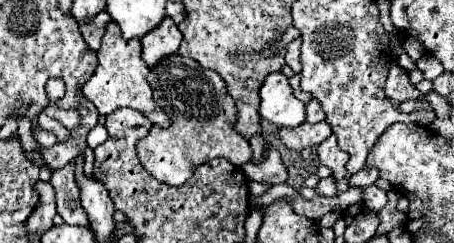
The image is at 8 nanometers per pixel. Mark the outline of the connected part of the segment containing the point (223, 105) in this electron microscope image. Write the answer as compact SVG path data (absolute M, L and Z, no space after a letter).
M171 55L151 67L149 83L155 103L171 117L171 127L153 127L149 135L137 143L139 161L155 179L181 187L193 175L195 167L211 161L213 157L225 157L235 167L253 159L249 141L233 129L237 123L237 107L225 91L225 81L219 73L201 67L193 59Z

